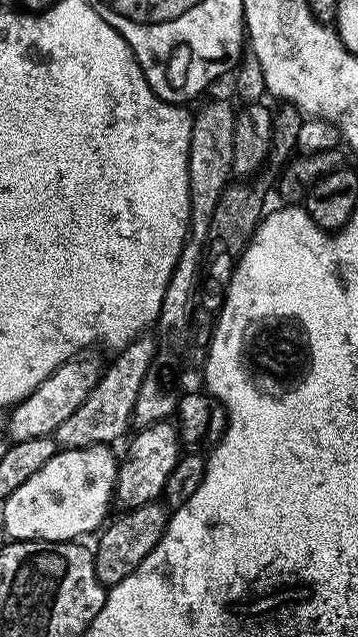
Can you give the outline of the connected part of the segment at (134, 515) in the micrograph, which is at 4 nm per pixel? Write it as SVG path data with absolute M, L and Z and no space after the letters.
M161 500L149 501L135 509L127 509L121 515L123 517L115 516L97 534L98 546L95 544L92 549L96 575L100 583L107 587L120 583L120 579L128 579L128 575L132 575L132 571L136 571L136 567L140 567L140 563L148 559L156 543L160 543L166 525L170 522L170 513Z

